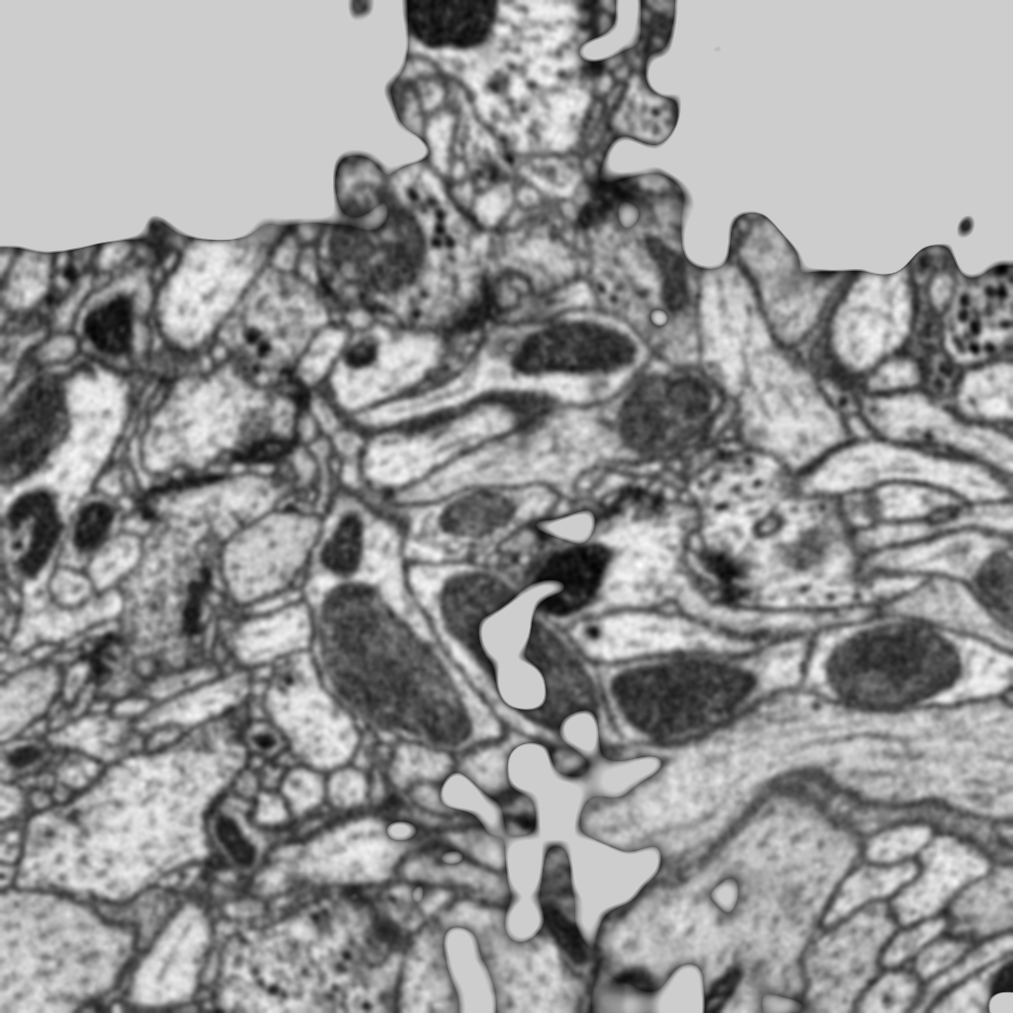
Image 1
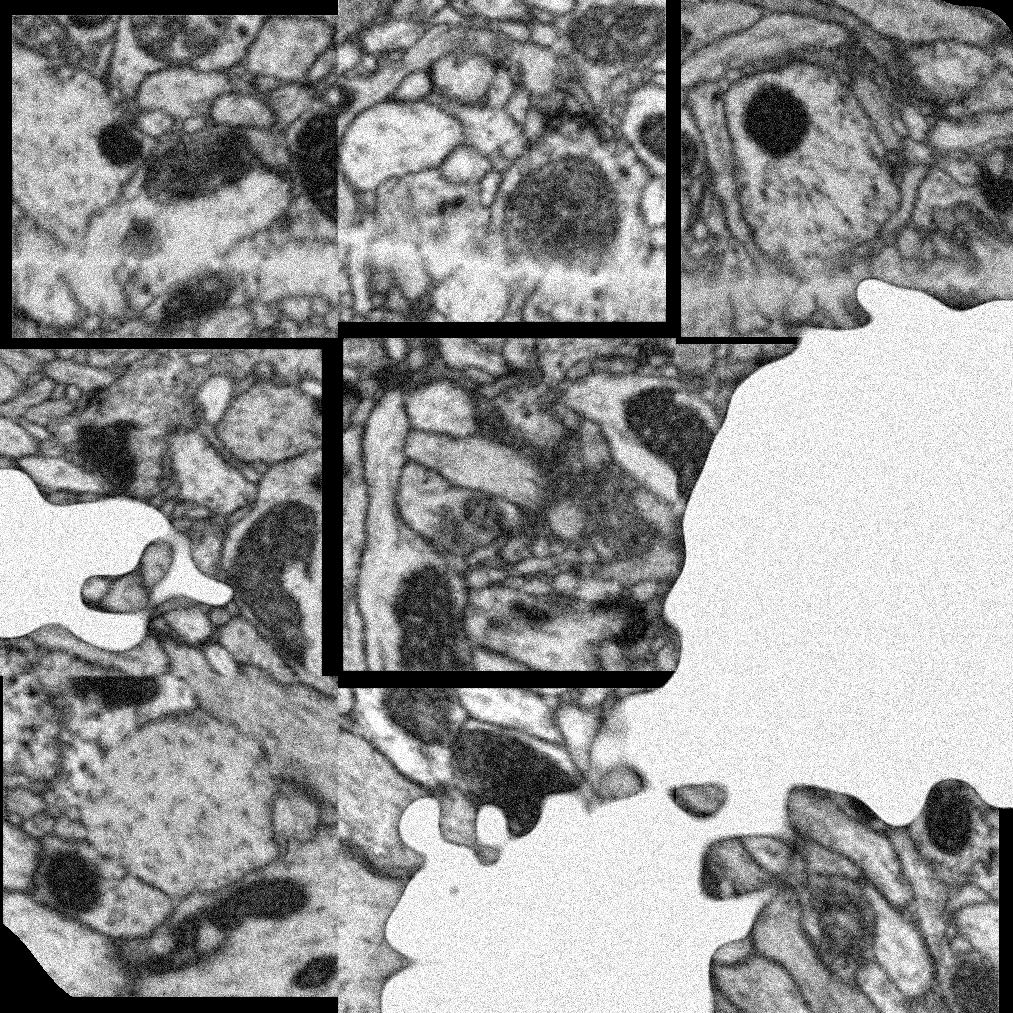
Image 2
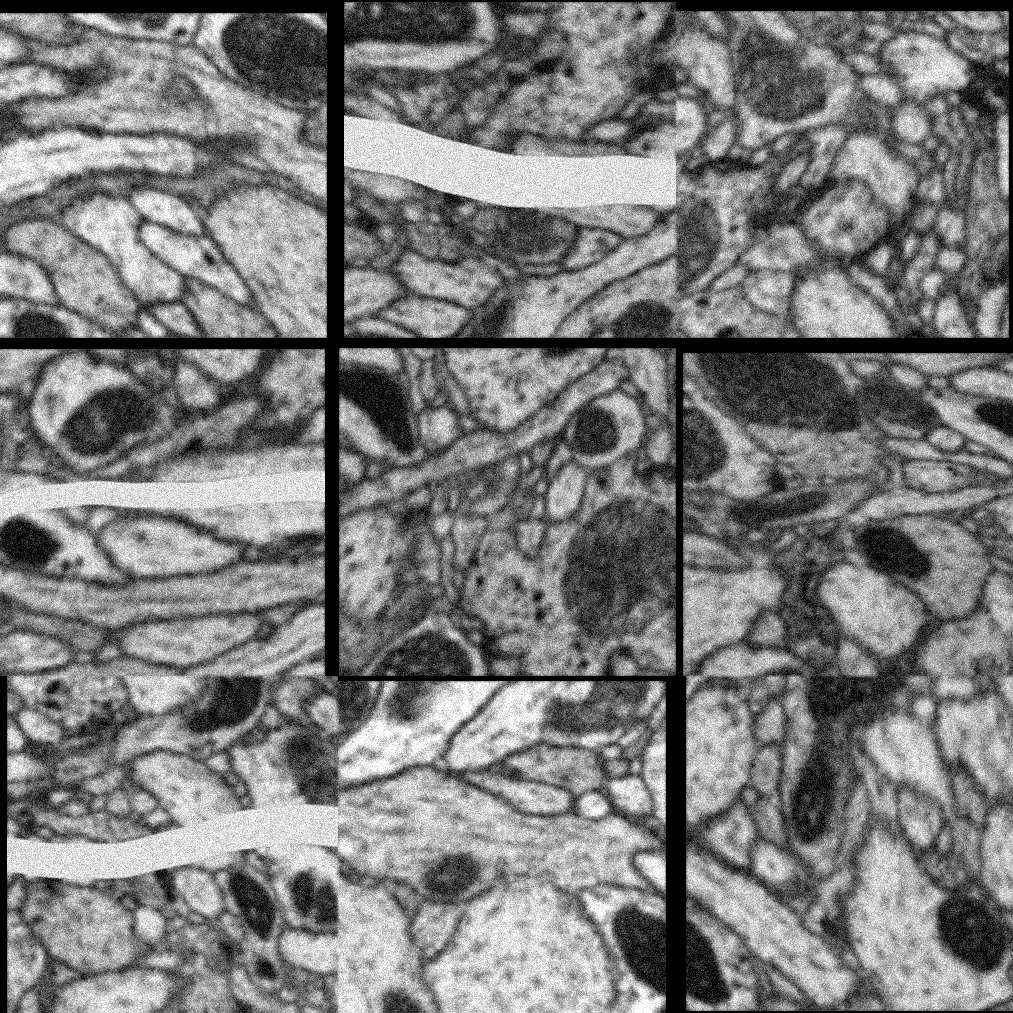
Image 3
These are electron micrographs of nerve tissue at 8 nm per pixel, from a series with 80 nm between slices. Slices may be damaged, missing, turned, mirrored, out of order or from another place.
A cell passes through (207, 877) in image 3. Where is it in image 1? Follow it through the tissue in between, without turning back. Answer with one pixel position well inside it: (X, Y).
(119, 555)

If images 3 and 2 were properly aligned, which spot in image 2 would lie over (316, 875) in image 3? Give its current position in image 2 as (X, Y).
(145, 239)

